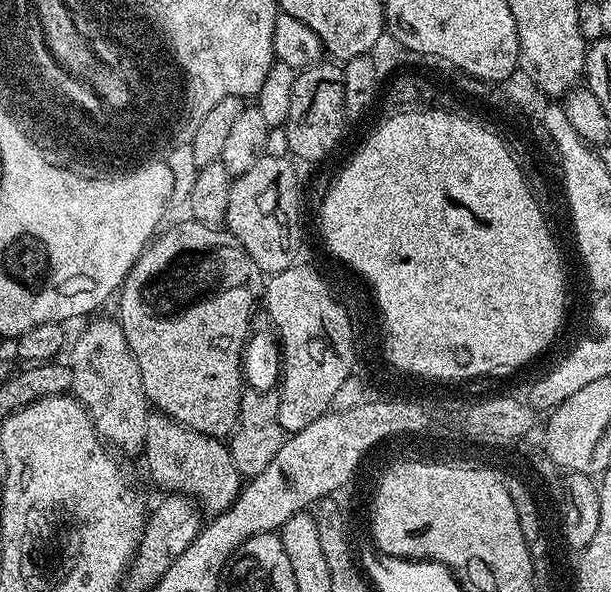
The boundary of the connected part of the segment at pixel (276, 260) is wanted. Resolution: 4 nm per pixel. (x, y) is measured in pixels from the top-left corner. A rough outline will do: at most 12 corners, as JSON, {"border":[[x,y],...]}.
{"border":[[263,157],[232,179],[224,225],[262,275],[301,250],[298,171]]}

